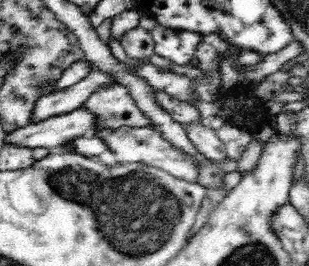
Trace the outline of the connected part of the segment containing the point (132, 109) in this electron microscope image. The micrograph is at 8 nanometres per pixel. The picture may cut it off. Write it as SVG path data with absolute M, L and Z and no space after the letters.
M116 85L98 87L90 93L83 105L98 115L100 119L98 129L149 126L149 120L136 106L126 87Z

